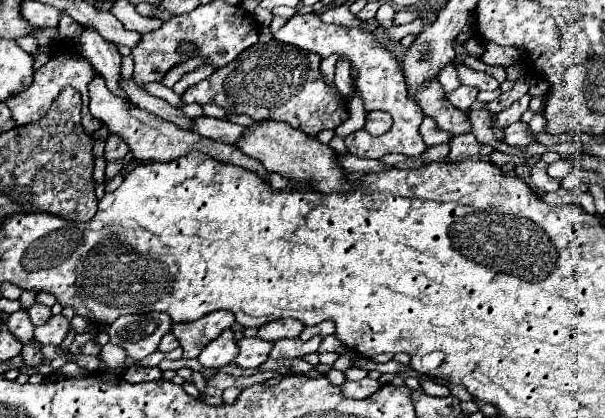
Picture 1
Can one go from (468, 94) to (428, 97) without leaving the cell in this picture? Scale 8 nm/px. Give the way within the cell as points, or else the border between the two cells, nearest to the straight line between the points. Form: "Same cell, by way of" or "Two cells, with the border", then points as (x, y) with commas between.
Two cells, with the border (446, 95), (446, 97), (449, 99), (449, 102), (455, 108), (457, 108), (457, 110), (461, 110), (461, 112), (466, 113)

